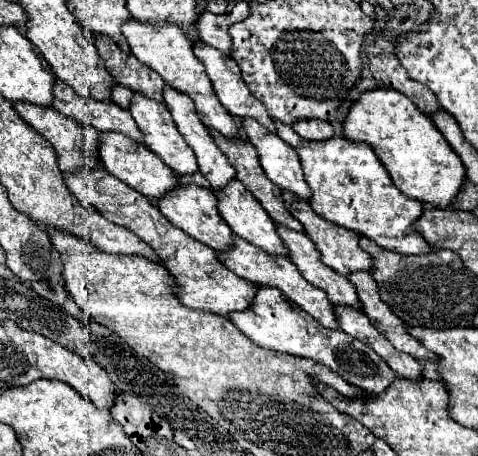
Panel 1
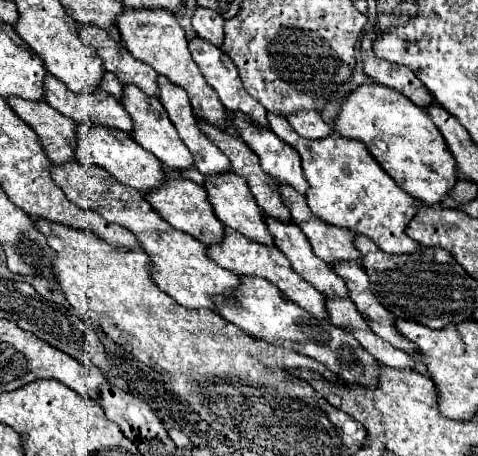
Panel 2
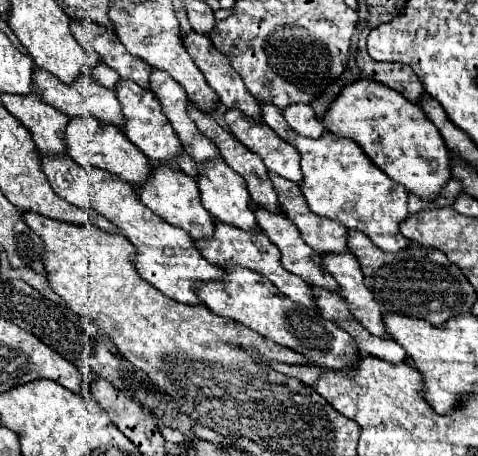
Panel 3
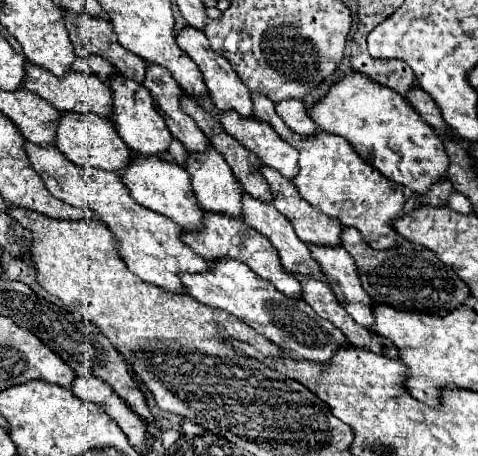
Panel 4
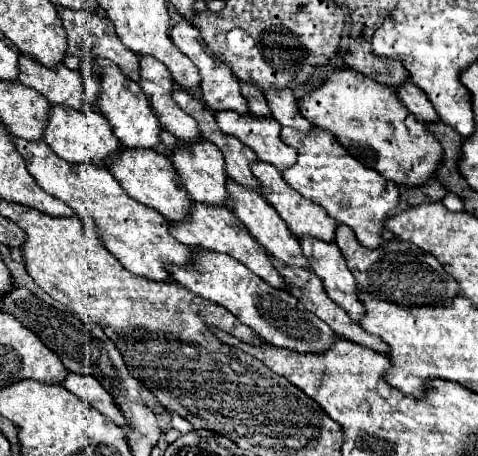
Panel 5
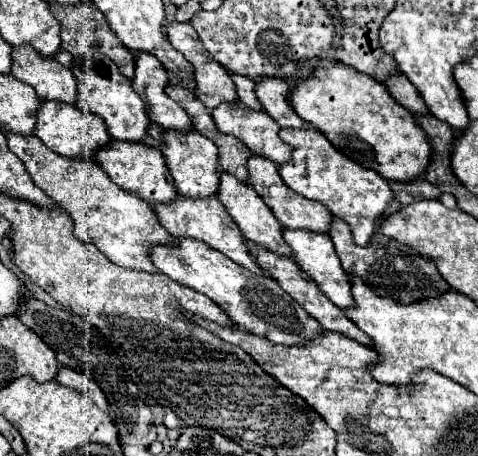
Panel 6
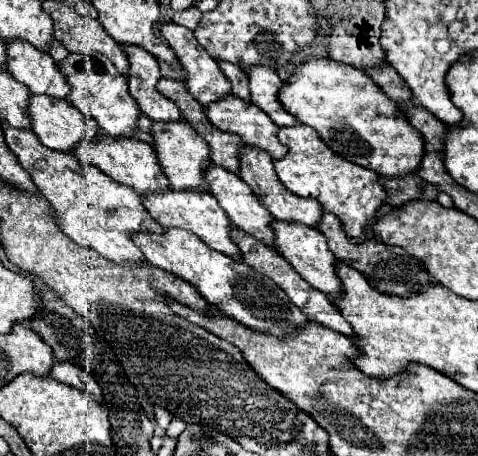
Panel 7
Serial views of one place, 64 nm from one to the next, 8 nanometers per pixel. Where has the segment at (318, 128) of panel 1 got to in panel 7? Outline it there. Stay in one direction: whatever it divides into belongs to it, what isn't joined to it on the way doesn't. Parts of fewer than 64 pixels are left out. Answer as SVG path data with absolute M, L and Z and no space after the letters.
M248 68L246 76L250 86L250 100L260 106L278 126L292 126L296 118L282 108L276 96L282 86L278 74L272 68Z

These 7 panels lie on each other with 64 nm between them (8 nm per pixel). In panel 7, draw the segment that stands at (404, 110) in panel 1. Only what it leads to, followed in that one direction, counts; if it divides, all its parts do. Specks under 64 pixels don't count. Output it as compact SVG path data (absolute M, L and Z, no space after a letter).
M308 58L284 80L278 100L294 118L312 126L332 152L358 166L382 176L400 176L416 172L420 164L424 148L420 132L404 120L396 102L354 66L330 58Z

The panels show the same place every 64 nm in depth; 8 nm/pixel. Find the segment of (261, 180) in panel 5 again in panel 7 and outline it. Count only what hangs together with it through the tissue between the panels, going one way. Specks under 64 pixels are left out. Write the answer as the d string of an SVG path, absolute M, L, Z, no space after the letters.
M242 146L240 148L240 170L238 176L252 188L252 192L256 194L256 198L260 200L260 204L264 204L268 208L268 212L276 218L276 220L284 220L284 222L300 222L306 226L316 226L322 218L322 208L318 204L318 200L312 198L298 198L296 194L288 192L282 182L278 180L276 172L274 172L274 164L268 152L264 152L262 148L256 146Z

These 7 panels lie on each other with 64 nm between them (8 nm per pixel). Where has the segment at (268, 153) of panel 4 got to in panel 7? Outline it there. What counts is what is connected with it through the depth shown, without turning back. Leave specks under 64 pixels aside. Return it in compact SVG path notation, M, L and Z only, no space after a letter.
M228 94L226 98L204 106L204 114L216 128L236 132L246 144L266 150L272 158L282 158L288 152L288 148L276 138L278 126L272 124L272 120L252 102Z

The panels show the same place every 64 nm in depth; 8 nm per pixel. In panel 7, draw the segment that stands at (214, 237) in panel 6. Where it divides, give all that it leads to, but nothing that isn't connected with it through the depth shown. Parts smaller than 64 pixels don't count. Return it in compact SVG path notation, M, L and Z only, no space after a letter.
M168 188L164 194L148 194L142 196L142 204L148 210L148 214L162 226L162 228L184 228L196 234L202 242L206 242L212 250L218 250L234 260L240 260L240 250L230 240L230 222L224 216L224 210L220 210L216 198L208 192L176 192Z

